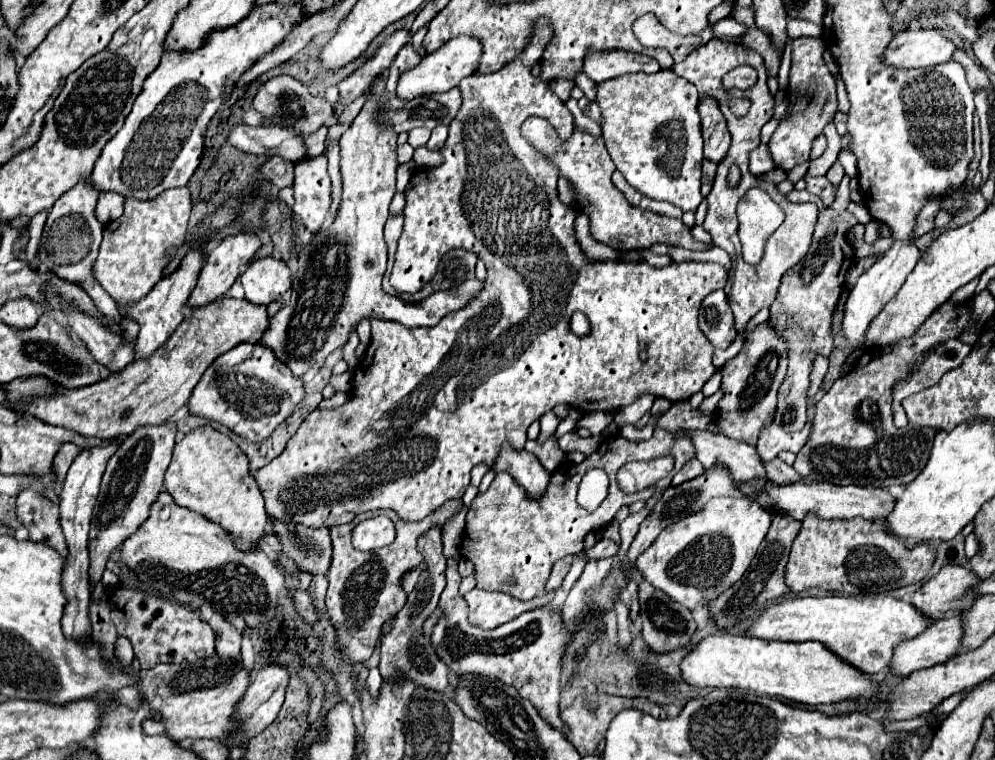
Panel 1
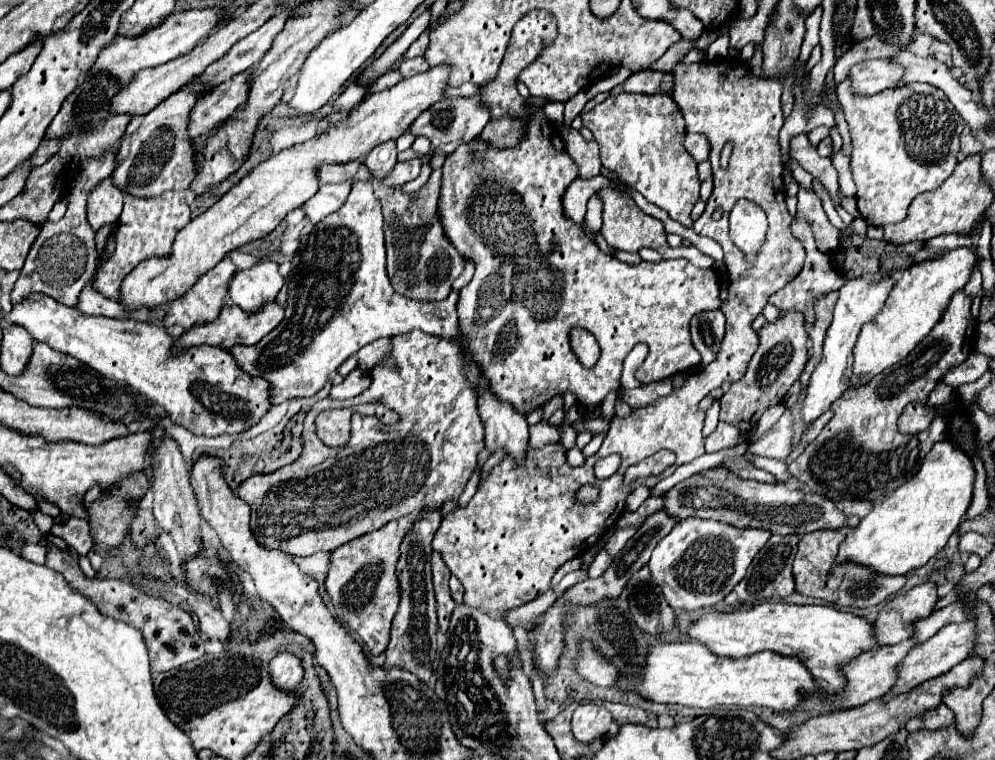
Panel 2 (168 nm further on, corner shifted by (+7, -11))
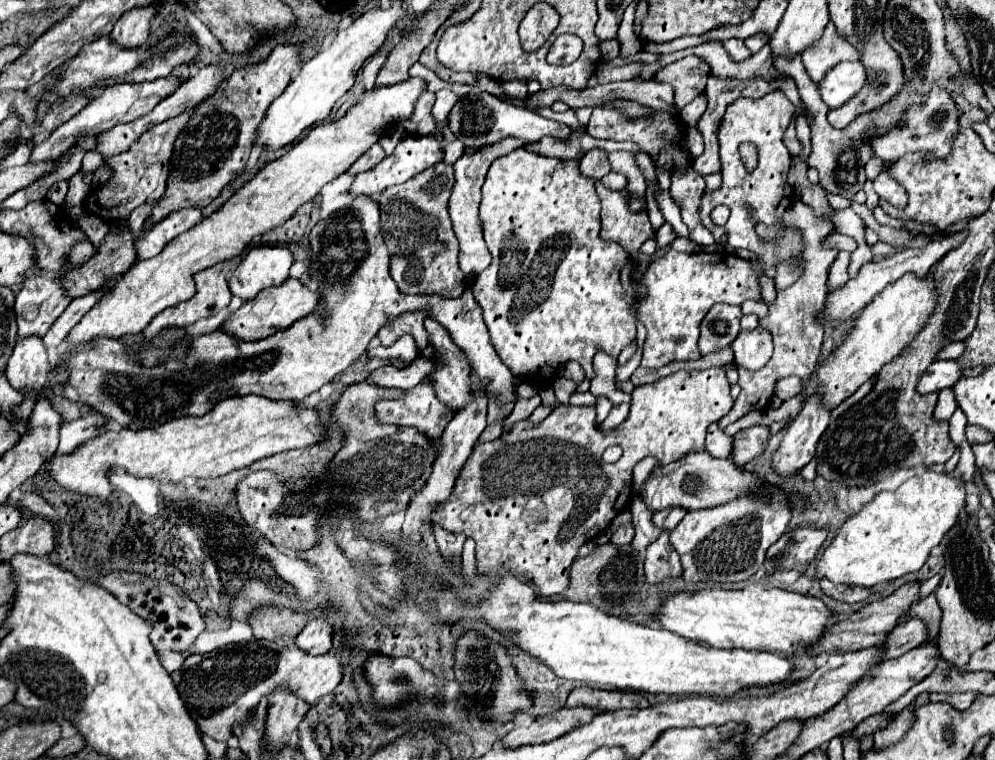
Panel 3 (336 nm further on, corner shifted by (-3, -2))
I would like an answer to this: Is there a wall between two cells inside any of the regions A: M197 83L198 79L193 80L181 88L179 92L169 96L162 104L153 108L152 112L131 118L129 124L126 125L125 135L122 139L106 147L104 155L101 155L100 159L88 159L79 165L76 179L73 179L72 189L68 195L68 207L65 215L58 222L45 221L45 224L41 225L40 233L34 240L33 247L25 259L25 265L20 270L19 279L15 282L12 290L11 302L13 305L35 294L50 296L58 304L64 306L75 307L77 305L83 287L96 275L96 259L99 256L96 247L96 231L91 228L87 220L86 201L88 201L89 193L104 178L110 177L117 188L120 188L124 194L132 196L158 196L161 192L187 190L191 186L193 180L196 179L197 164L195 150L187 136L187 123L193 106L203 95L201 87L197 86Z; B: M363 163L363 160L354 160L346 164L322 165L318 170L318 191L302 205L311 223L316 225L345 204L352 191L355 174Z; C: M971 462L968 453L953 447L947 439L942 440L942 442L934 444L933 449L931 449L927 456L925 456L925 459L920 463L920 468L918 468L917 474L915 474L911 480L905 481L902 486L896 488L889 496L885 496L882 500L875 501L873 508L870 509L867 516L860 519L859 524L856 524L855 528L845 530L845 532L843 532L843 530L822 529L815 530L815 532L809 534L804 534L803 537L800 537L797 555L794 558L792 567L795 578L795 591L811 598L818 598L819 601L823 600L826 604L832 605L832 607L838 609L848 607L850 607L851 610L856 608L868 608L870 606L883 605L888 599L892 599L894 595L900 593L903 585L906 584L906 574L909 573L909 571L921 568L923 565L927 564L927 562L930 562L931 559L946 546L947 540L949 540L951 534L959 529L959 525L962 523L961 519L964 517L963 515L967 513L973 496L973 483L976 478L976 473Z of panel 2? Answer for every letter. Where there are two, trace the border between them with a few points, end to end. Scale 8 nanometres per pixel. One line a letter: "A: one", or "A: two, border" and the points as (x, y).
A: two, border (122, 139), (114, 157), (110, 176)
B: two, border (354, 179), (337, 182), (320, 185)
C: two, border (844, 532), (834, 558), (836, 562), (856, 563), (869, 567), (878, 574), (905, 575)

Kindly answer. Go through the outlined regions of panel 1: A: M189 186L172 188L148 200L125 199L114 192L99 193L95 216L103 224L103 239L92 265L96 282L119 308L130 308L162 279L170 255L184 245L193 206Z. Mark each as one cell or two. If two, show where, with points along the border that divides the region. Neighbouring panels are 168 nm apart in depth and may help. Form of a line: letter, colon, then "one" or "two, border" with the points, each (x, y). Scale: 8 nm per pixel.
A: two, border (125, 199), (121, 214), (103, 226)

